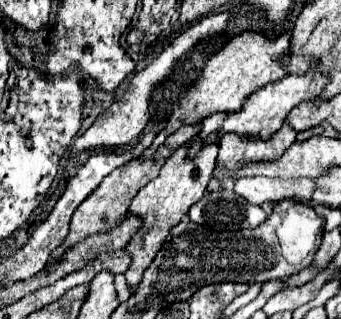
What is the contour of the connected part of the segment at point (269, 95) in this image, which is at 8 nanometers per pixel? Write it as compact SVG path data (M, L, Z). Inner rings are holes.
M307 72L305 76L283 76L281 80L267 84L265 88L259 88L257 92L253 92L253 96L249 96L249 100L245 100L243 108L239 112L233 114L211 114L205 120L201 120L201 130L199 134L193 138L193 142L189 144L189 152L187 158L195 158L197 152L205 146L203 138L207 138L211 132L217 132L217 136L221 138L223 134L231 132L237 134L241 138L261 138L261 140L269 140L283 124L285 116L291 112L293 106L297 106L303 100L311 100L317 94L317 88L321 88L321 84L325 84L325 78L317 72Z

